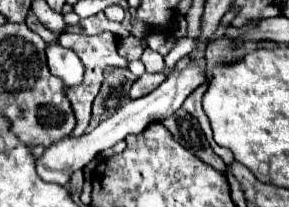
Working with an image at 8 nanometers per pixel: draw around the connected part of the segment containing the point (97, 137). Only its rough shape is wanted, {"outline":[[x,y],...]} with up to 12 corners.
{"outline":[[190,64],[130,100],[90,134],[38,158],[46,182],[68,184],[100,152],[182,106],[206,74]]}

